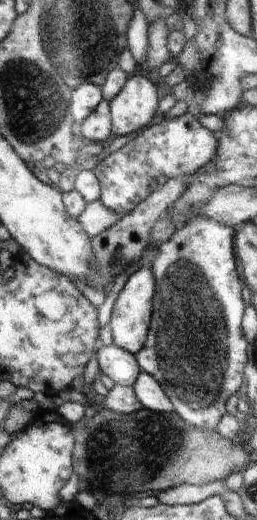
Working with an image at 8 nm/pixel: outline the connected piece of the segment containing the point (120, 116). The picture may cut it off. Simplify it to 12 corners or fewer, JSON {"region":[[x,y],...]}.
{"region":[[141,71],[110,101],[113,137],[148,128],[158,95]]}

